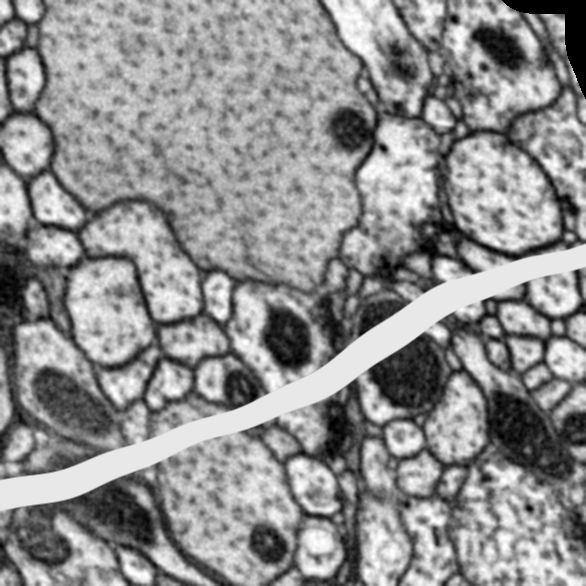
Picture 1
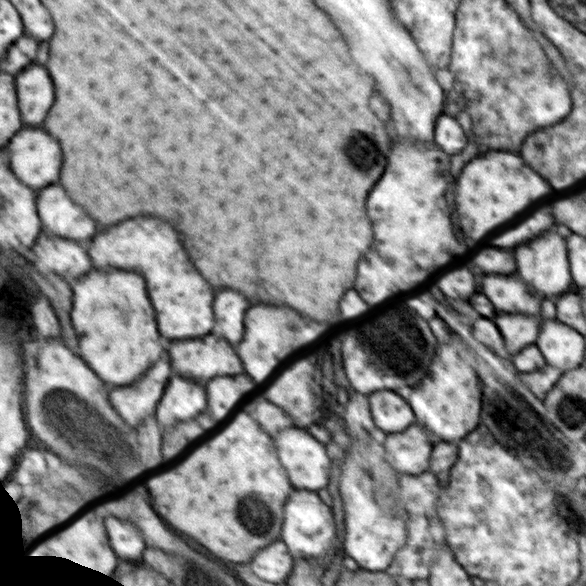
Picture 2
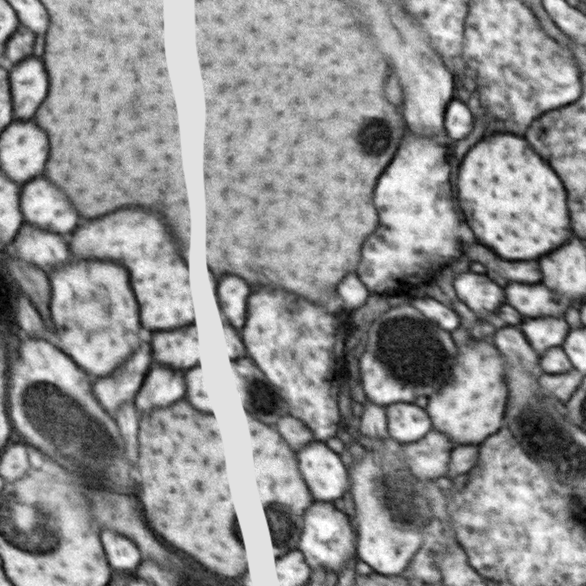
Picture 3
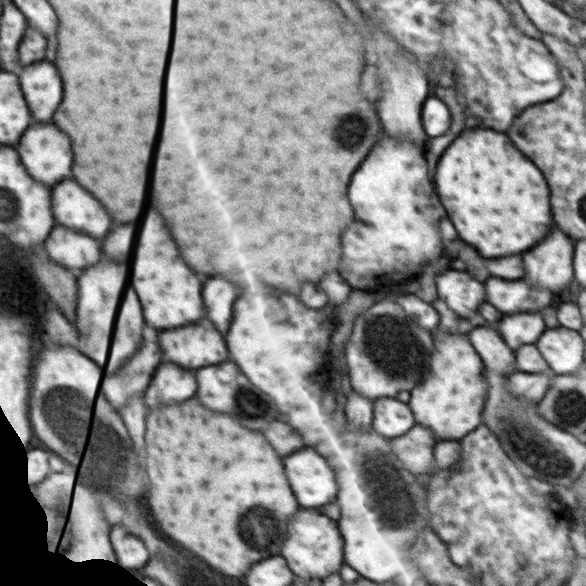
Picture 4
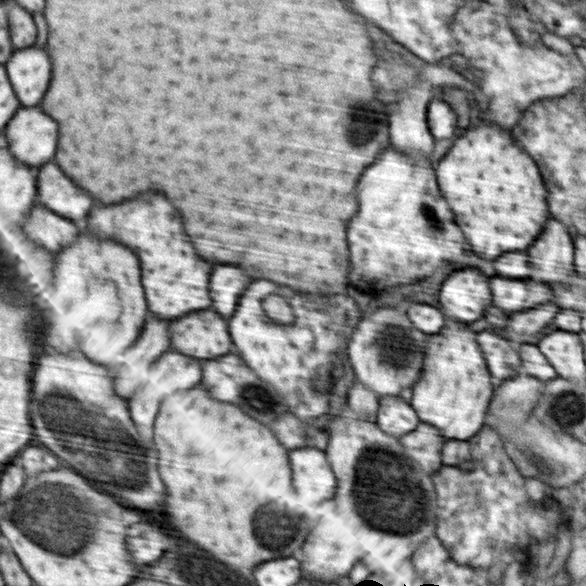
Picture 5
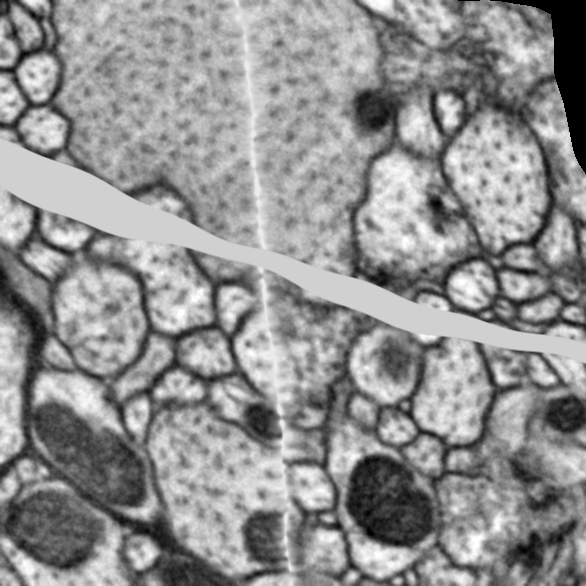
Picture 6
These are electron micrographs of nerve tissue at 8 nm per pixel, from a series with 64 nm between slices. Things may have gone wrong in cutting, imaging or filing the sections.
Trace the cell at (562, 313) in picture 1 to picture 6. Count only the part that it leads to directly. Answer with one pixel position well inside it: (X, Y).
(558, 245)

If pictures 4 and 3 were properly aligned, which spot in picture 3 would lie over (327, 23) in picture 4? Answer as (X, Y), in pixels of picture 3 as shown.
(356, 26)

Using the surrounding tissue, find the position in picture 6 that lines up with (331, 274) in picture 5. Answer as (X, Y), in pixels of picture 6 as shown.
(339, 260)

